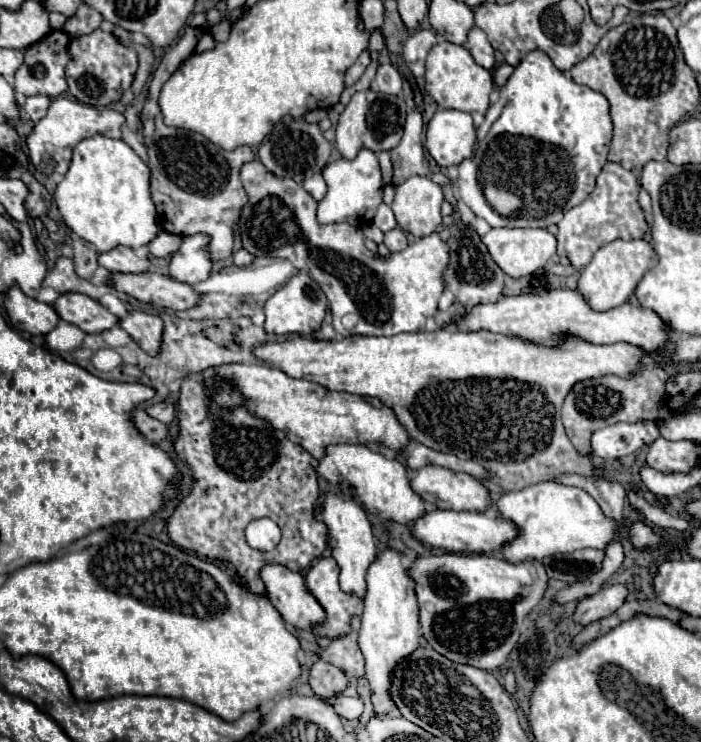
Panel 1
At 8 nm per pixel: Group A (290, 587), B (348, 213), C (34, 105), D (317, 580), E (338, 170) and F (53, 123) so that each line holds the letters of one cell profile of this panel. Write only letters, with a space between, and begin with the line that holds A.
A
B E
C
D
F

